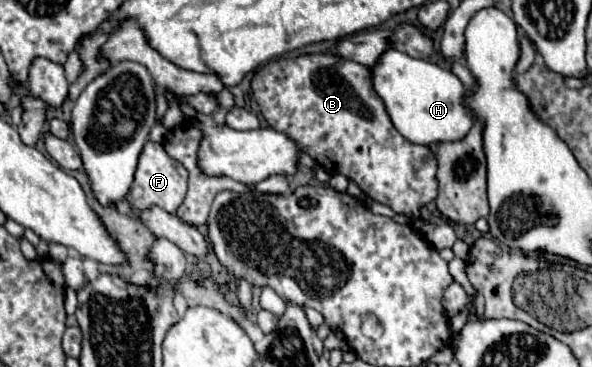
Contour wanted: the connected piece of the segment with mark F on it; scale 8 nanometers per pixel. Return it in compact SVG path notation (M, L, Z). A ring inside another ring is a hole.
M147 141L141 155L139 155L139 165L135 171L135 181L129 189L131 193L125 195L125 199L129 201L129 205L137 211L147 211L147 207L163 207L163 211L175 215L175 211L179 209L179 203L183 203L185 195L187 195L187 169L171 159L161 143L153 143Z

